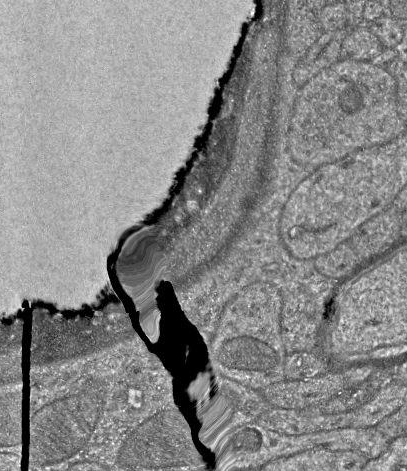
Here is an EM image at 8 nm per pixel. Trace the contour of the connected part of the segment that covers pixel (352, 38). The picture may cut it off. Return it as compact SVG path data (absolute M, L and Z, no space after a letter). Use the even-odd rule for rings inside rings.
M362 24L349 29L342 42L340 59L371 61L384 48L377 36L372 33L369 26Z

